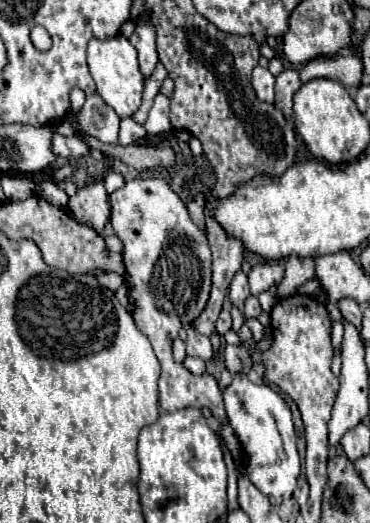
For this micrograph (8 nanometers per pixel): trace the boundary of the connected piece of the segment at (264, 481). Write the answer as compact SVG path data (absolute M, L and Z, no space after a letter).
M244 373L234 375L234 381L224 389L224 405L240 445L246 455L244 475L260 489L274 507L292 497L300 475L300 457L296 451L296 435L292 427L290 407L268 385L252 383Z

